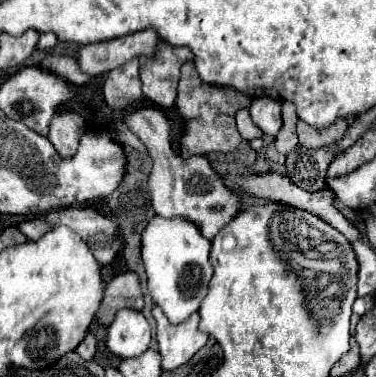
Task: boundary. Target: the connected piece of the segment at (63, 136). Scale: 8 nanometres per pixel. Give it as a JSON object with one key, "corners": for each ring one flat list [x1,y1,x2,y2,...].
{"corners":[[57,113,51,121,51,131,49,131,49,141,55,145,57,153,63,159,69,159,75,155,79,147,79,139,85,133,85,121,79,113]]}

